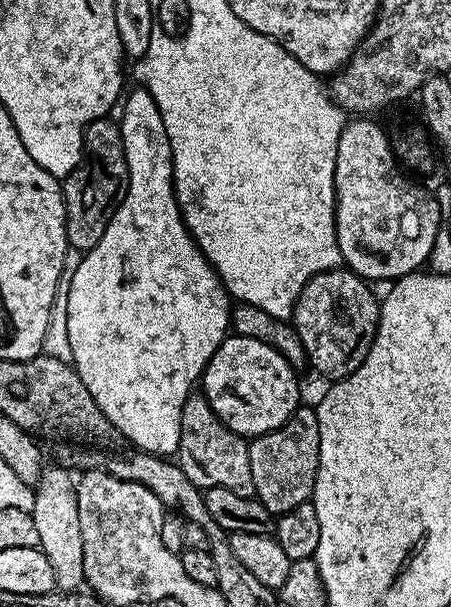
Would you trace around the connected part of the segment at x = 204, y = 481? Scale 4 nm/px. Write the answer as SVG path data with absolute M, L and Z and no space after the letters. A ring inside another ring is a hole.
M191 394L184 402L176 462L197 488L223 488L232 490L232 494L254 496L247 437L238 436L227 428L225 422L212 410L206 397L201 394Z

